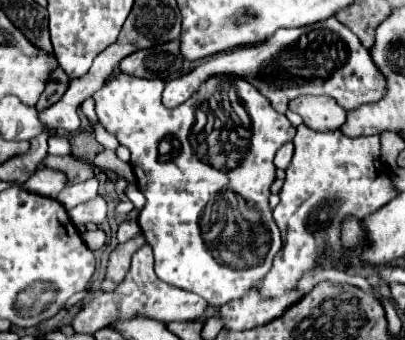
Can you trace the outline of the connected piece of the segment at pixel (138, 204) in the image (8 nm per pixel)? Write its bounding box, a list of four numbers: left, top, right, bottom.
[125,183,145,211]

